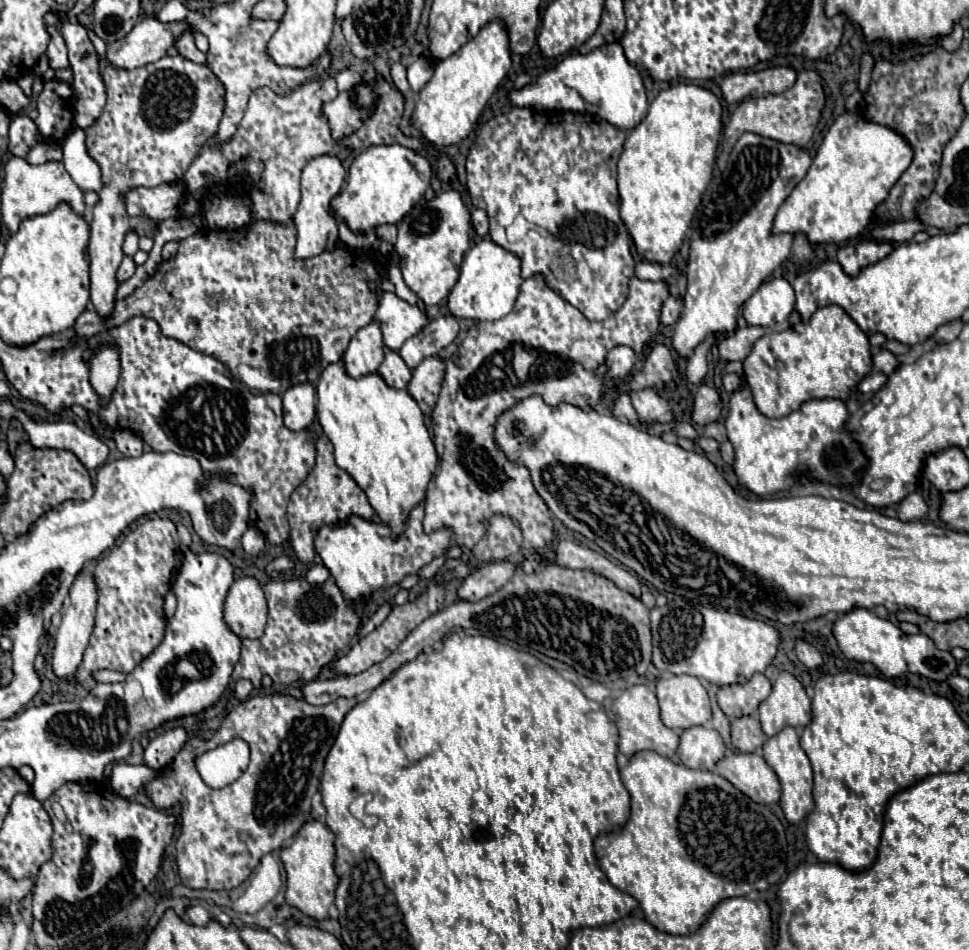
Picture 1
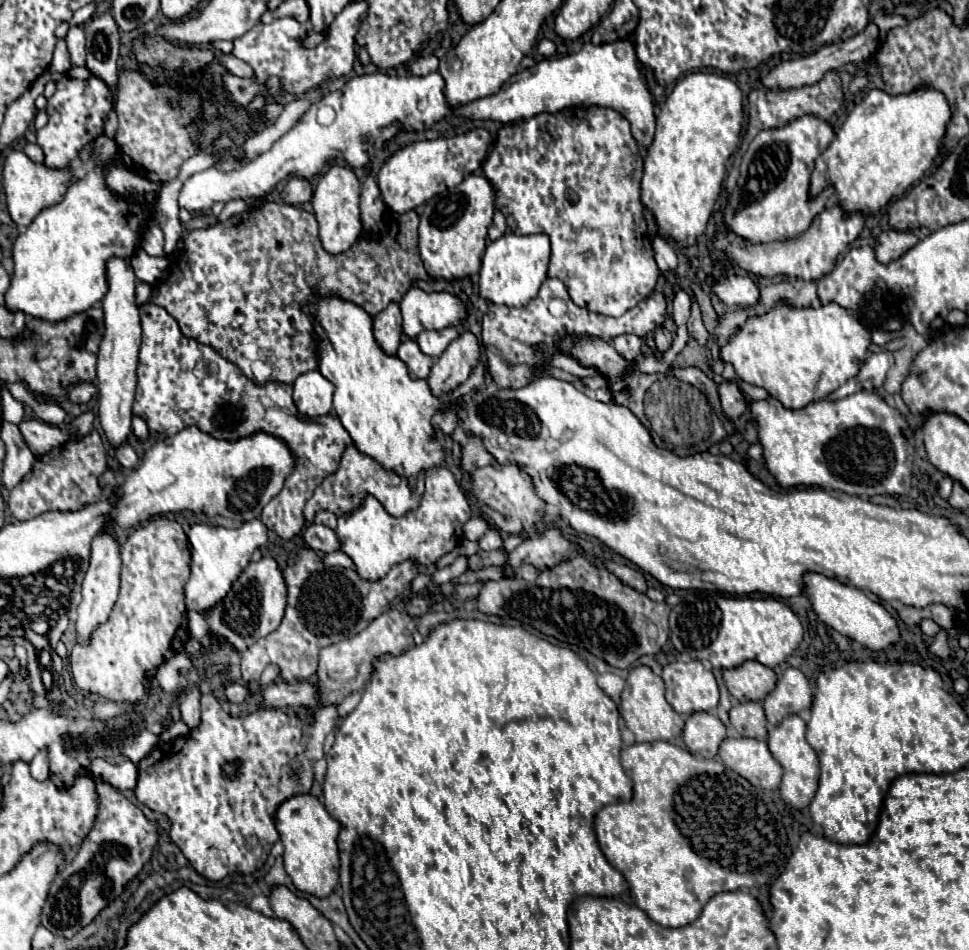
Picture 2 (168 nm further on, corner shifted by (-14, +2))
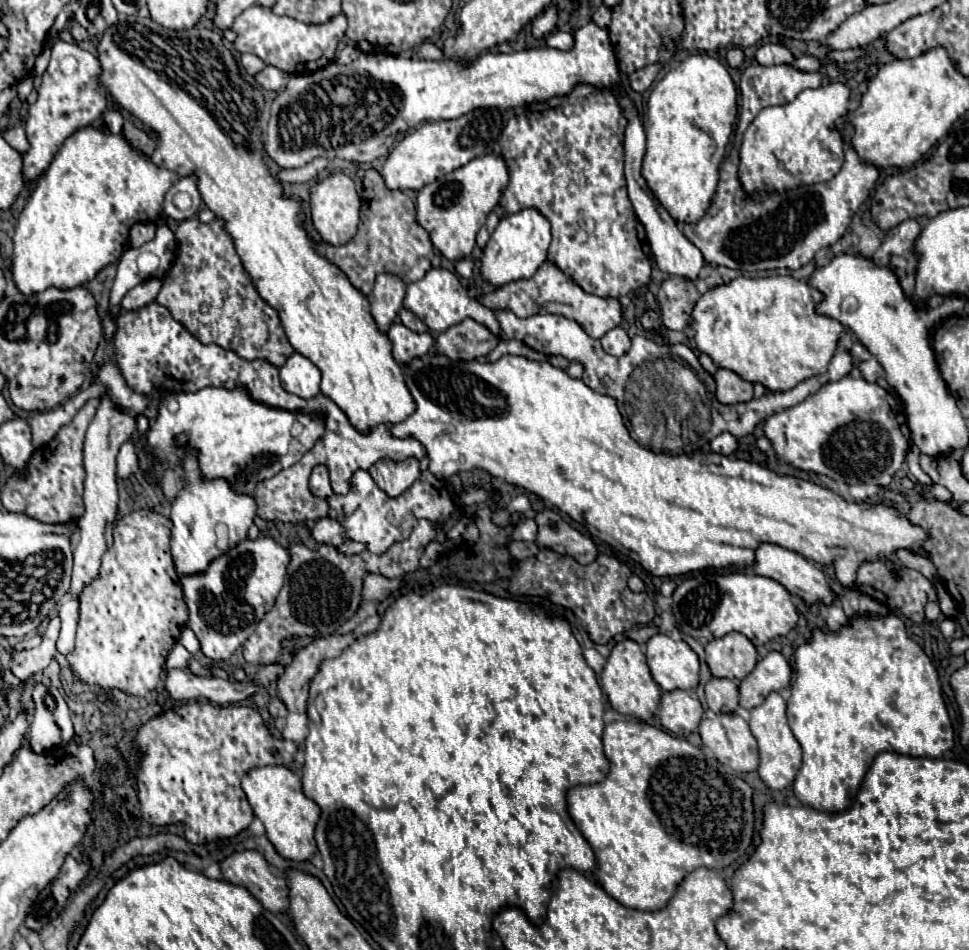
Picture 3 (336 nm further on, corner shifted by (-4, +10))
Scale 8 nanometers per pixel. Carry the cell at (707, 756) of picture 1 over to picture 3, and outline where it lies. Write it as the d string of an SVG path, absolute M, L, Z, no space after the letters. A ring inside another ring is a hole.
M684 689L664 691L658 705L658 717L664 729L674 735L690 735L698 729L698 723L704 715L704 709L698 697Z

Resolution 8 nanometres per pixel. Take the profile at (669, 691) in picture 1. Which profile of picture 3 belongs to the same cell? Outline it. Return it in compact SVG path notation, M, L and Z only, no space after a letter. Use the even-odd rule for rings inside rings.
M654 635L646 643L648 667L662 691L696 689L698 685L698 655L686 641L672 641L668 635Z

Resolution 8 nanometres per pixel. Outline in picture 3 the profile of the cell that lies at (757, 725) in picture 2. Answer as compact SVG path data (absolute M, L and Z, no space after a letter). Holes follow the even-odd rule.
M712 677L704 685L704 691L706 691L706 703L714 713L738 709L738 687L734 681Z

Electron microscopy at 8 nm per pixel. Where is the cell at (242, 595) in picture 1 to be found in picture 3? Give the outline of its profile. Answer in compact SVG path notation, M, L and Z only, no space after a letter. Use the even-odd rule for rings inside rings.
M272 537L244 539L224 555L210 561L208 569L182 575L184 599L190 607L188 627L202 643L202 653L212 661L226 661L256 629L258 621L272 609L282 589L290 553Z

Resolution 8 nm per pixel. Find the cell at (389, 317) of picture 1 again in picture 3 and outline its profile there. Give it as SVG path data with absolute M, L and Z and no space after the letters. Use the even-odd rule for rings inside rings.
M432 267L422 279L414 281L414 283L408 283L408 291L406 291L406 299L404 299L404 307L408 307L410 311L414 311L422 321L426 321L428 329L438 335L442 331L446 331L448 327L452 325L458 325L460 321L464 319L474 319L486 327L490 327L490 331L494 331L496 335L500 335L500 327L498 327L498 321L494 319L494 313L484 307L482 303L470 299L466 295L466 289L460 285L458 277L442 267Z

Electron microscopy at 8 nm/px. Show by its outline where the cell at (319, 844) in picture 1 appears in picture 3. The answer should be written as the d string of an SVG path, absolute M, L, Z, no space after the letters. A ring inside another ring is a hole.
M284 765L256 767L248 771L242 779L242 789L254 809L254 815L264 823L268 839L282 857L292 861L306 861L318 851L314 843L314 823L318 821L318 805L304 795L300 777L292 769Z

